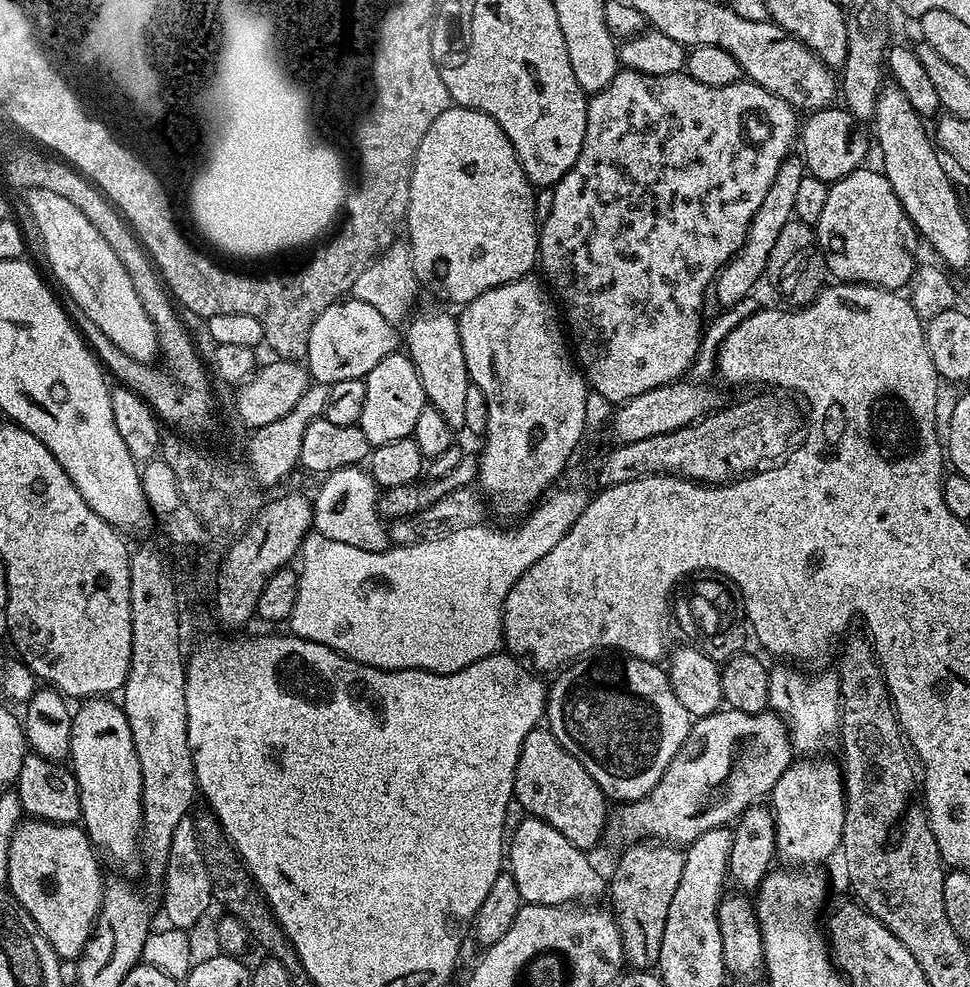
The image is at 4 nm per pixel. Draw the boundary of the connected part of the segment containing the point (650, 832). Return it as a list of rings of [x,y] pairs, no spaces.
[[[725,707],[719,712],[711,712],[708,716],[699,717],[689,727],[686,742],[680,747],[680,753],[670,762],[670,766],[666,766],[666,770],[662,774],[658,786],[654,786],[654,790],[650,790],[648,796],[644,796],[640,800],[625,803],[621,807],[624,809],[620,812],[620,836],[624,840],[628,840],[624,842],[644,842],[651,838],[653,841],[667,842],[673,846],[693,844],[699,836],[706,834],[706,830],[714,830],[715,828],[731,825],[750,805],[763,801],[771,793],[772,788],[778,782],[778,778],[782,778],[782,774],[793,763],[794,749],[792,747],[792,738],[788,730],[788,725],[785,724],[784,717],[776,715],[771,710],[765,710],[758,714],[742,714],[742,710]]]

